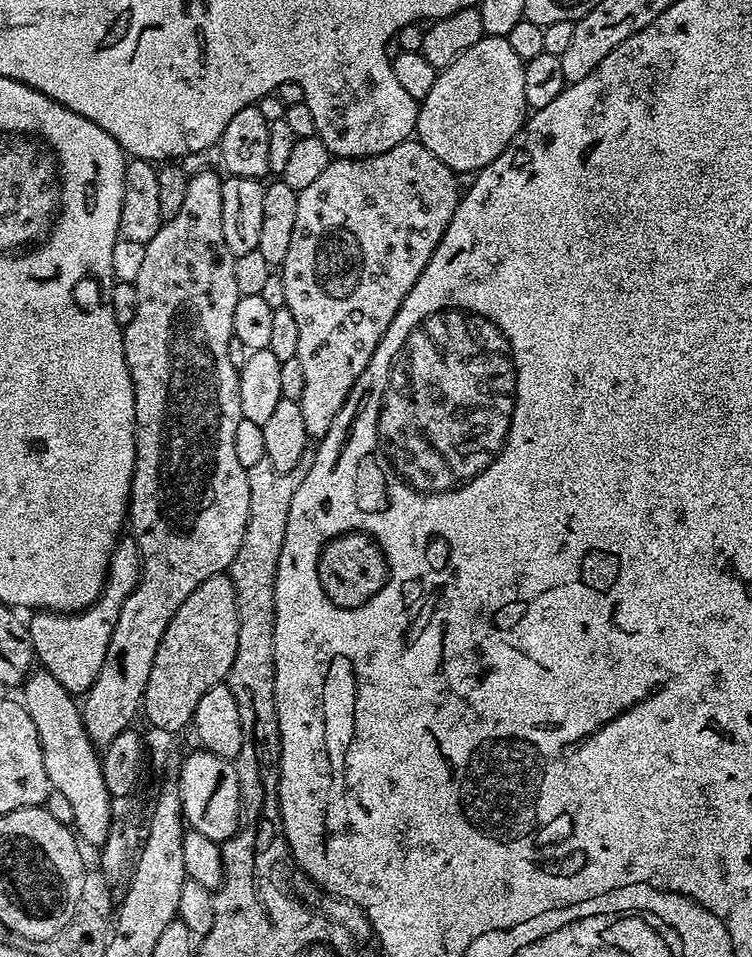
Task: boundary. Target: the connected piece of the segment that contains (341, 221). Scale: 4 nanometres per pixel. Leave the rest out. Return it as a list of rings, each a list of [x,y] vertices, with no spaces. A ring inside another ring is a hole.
[[[409,138],[403,140],[398,146],[390,150],[378,153],[377,156],[362,156],[359,158],[333,159],[322,175],[311,186],[306,186],[298,194],[298,215],[294,221],[294,235],[290,238],[290,250],[286,253],[282,265],[282,275],[286,286],[286,302],[284,307],[294,314],[294,322],[298,322],[298,350],[296,357],[302,362],[302,371],[306,377],[306,387],[302,390],[302,398],[299,400],[302,418],[306,421],[306,434],[310,438],[323,438],[330,430],[332,423],[342,410],[346,398],[352,387],[370,362],[376,347],[382,342],[382,336],[386,334],[388,327],[394,322],[394,316],[398,314],[400,307],[406,302],[408,295],[415,288],[420,275],[430,262],[442,234],[450,226],[454,218],[456,208],[462,199],[462,187],[458,181],[457,173],[453,172],[442,158],[438,158],[419,139]]]

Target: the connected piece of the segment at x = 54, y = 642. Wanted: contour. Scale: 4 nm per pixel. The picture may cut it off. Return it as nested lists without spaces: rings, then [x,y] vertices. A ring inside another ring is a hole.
[[[131,534],[121,535],[108,563],[108,578],[104,581],[104,589],[91,606],[71,614],[53,614],[40,610],[33,615],[36,616],[33,620],[27,621],[39,667],[54,674],[54,678],[67,692],[87,693],[89,686],[98,678],[98,670],[106,658],[114,626],[118,626],[118,614],[122,614],[126,598],[130,598],[132,591],[140,584],[140,565],[136,537]]]

